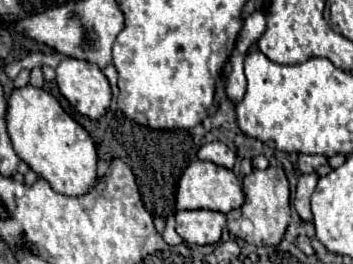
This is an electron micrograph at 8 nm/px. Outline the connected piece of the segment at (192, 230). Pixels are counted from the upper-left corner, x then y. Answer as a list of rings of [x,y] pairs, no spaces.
[[[184,210],[176,214],[176,232],[188,244],[216,244],[226,226],[226,216],[214,210]]]

